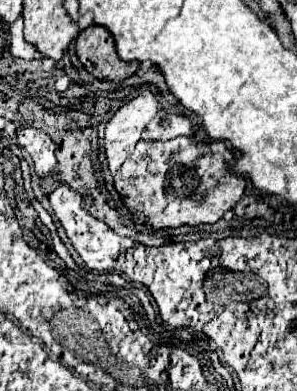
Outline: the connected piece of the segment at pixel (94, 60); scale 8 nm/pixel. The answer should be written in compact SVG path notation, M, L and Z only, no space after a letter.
M101 25L83 29L77 37L77 57L91 75L107 81L121 81L137 71L137 61L123 61L117 55L113 35Z

